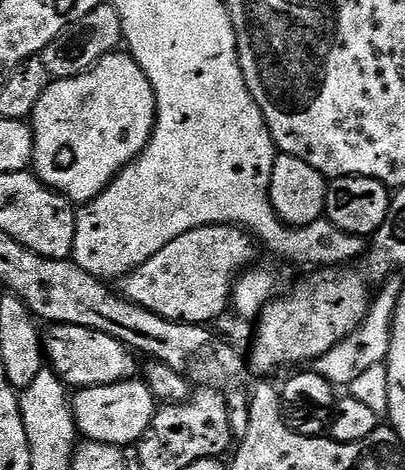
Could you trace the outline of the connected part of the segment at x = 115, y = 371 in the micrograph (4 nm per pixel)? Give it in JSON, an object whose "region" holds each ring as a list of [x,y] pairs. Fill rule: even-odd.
{"region":[[[53,324],[44,335],[44,359],[49,370],[56,372],[70,389],[95,387],[132,379],[139,374],[140,359],[116,337],[100,333],[96,329],[84,329],[84,325]]]}

